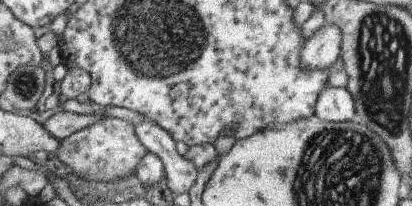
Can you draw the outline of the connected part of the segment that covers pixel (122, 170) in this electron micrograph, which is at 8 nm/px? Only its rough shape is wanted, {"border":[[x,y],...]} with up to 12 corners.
{"border":[[104,117],[54,153],[75,176],[113,183],[147,153],[124,119]]}

